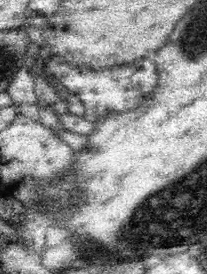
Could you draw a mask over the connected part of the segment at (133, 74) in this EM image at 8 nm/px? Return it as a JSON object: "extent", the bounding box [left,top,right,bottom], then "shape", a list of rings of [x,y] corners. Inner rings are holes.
{"extent":[45,59,154,120],"shape":[[[150,59],[136,61],[134,65],[124,67],[110,67],[98,72],[80,72],[78,69],[66,68],[59,61],[48,61],[45,70],[60,81],[71,94],[77,95],[84,107],[87,120],[94,120],[107,107],[128,109],[136,105],[143,97],[142,93],[150,93],[154,85],[154,63]]]}

